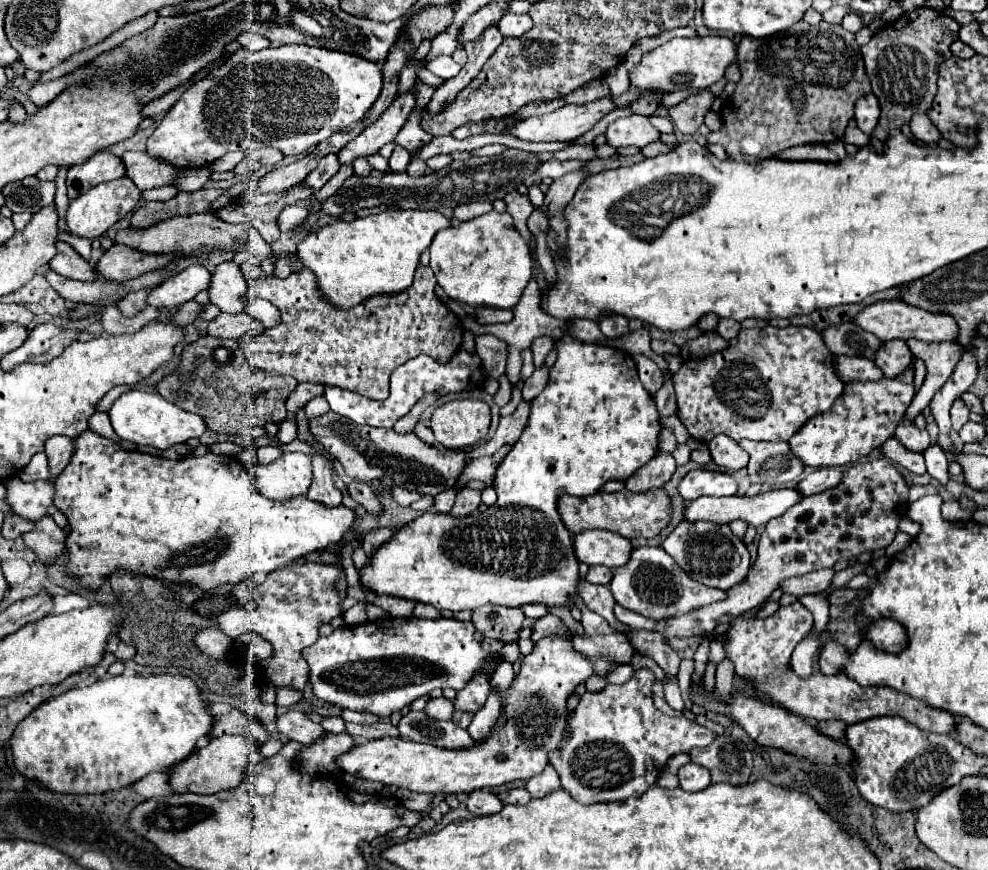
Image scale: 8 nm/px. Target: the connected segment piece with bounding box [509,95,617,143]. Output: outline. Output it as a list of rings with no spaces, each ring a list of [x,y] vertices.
[[[611,95],[595,99],[585,105],[563,105],[561,109],[519,121],[509,133],[525,141],[571,141],[595,127],[595,123],[609,111],[617,109]]]

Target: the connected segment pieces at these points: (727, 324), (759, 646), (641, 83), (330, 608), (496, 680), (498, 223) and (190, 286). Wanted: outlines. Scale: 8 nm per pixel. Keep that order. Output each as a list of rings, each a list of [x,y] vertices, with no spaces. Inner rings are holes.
[[[719,319],[717,333],[719,333],[719,335],[725,339],[725,341],[731,341],[731,339],[735,339],[735,337],[739,335],[739,331],[741,331],[741,325],[739,325],[739,321],[731,321],[731,319],[723,321],[723,319]]]
[[[799,601],[779,607],[771,617],[737,617],[725,633],[725,653],[735,667],[735,675],[751,683],[755,689],[767,693],[769,699],[783,705],[785,709],[809,717],[815,721],[841,719],[849,725],[879,717],[879,715],[899,715],[917,727],[933,733],[951,733],[955,729],[955,717],[943,709],[935,709],[925,701],[907,697],[891,687],[861,687],[855,679],[847,677],[845,671],[835,675],[823,675],[817,667],[809,677],[799,677],[791,669],[791,655],[795,647],[813,631],[813,615]]]
[[[695,37],[695,39],[671,39],[669,43],[649,51],[643,55],[641,63],[629,73],[631,85],[637,89],[661,89],[661,91],[677,91],[677,89],[707,89],[717,83],[725,69],[735,63],[737,47],[729,37]]]
[[[303,565],[303,567],[283,567],[267,575],[265,583],[253,589],[253,599],[257,601],[255,611],[243,611],[235,607],[217,617],[219,627],[233,639],[243,633],[257,633],[273,645],[273,655],[261,661],[265,677],[277,687],[291,687],[303,691],[307,685],[307,663],[303,661],[303,649],[319,639],[319,627],[331,623],[335,617],[343,615],[343,595],[335,587],[341,573],[337,565]]]
[[[502,661],[497,666],[494,672],[490,685],[493,689],[497,689],[501,693],[501,698],[504,697],[505,691],[511,686],[513,679],[515,678],[515,673],[511,663]]]
[[[491,211],[487,215],[479,215],[467,223],[455,223],[453,227],[439,231],[429,247],[431,251],[431,269],[437,277],[437,283],[443,287],[449,299],[461,301],[471,309],[513,309],[531,279],[531,255],[523,237],[517,233],[513,219],[509,213]]]
[[[191,265],[181,273],[177,273],[175,277],[163,281],[163,285],[155,287],[147,297],[147,303],[159,309],[179,307],[191,301],[197,293],[205,291],[209,287],[209,281],[211,273],[203,265]]]

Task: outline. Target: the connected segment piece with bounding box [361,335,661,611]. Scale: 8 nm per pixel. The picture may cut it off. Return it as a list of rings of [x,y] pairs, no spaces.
[[[563,335],[557,341],[557,361],[551,367],[551,377],[547,387],[531,401],[531,415],[529,415],[529,423],[523,431],[523,435],[519,437],[519,441],[511,447],[511,451],[507,453],[507,457],[501,461],[501,465],[497,467],[497,475],[495,475],[495,491],[497,491],[497,501],[483,513],[471,513],[465,519],[455,519],[451,515],[445,513],[425,513],[421,517],[417,517],[415,521],[407,523],[405,527],[401,527],[393,539],[389,543],[385,543],[383,547],[379,547],[369,565],[361,571],[361,583],[365,589],[371,589],[375,593],[387,593],[387,595],[395,595],[395,597],[405,597],[405,599],[413,599],[419,603],[429,603],[435,609],[449,609],[449,611],[473,611],[479,609],[483,605],[499,605],[499,607],[523,607],[527,603],[543,603],[549,609],[551,607],[571,607],[573,599],[571,595],[577,593],[579,589],[579,559],[575,557],[575,547],[573,547],[573,535],[567,533],[567,527],[563,525],[559,511],[557,511],[557,501],[563,493],[567,495],[575,495],[575,497],[589,497],[595,495],[597,491],[601,491],[601,487],[611,481],[611,479],[621,479],[625,481],[631,473],[635,473],[639,467],[643,467],[651,457],[655,457],[655,453],[659,451],[657,447],[657,437],[661,431],[659,425],[659,413],[655,407],[653,397],[645,391],[645,387],[641,385],[639,377],[637,377],[637,369],[635,369],[635,361],[629,353],[621,351],[621,349],[613,349],[613,347],[605,347],[605,345],[589,345],[589,343],[581,343],[577,339],[573,339],[571,335]]]

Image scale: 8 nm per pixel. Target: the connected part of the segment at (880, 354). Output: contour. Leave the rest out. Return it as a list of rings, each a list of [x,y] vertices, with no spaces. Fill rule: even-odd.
[[[885,341],[881,343],[881,347],[875,351],[873,357],[875,365],[879,365],[879,369],[883,369],[885,377],[895,377],[897,373],[901,373],[903,369],[907,369],[913,361],[913,355],[907,347],[905,341]]]

